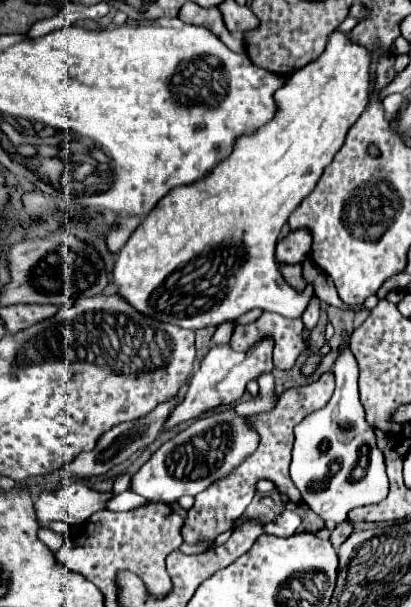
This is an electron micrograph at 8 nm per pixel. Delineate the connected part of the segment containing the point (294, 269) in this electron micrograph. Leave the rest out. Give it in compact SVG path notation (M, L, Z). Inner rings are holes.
M283 265L279 267L279 271L287 279L287 283L291 283L291 287L305 289L305 279L301 277L301 265Z

